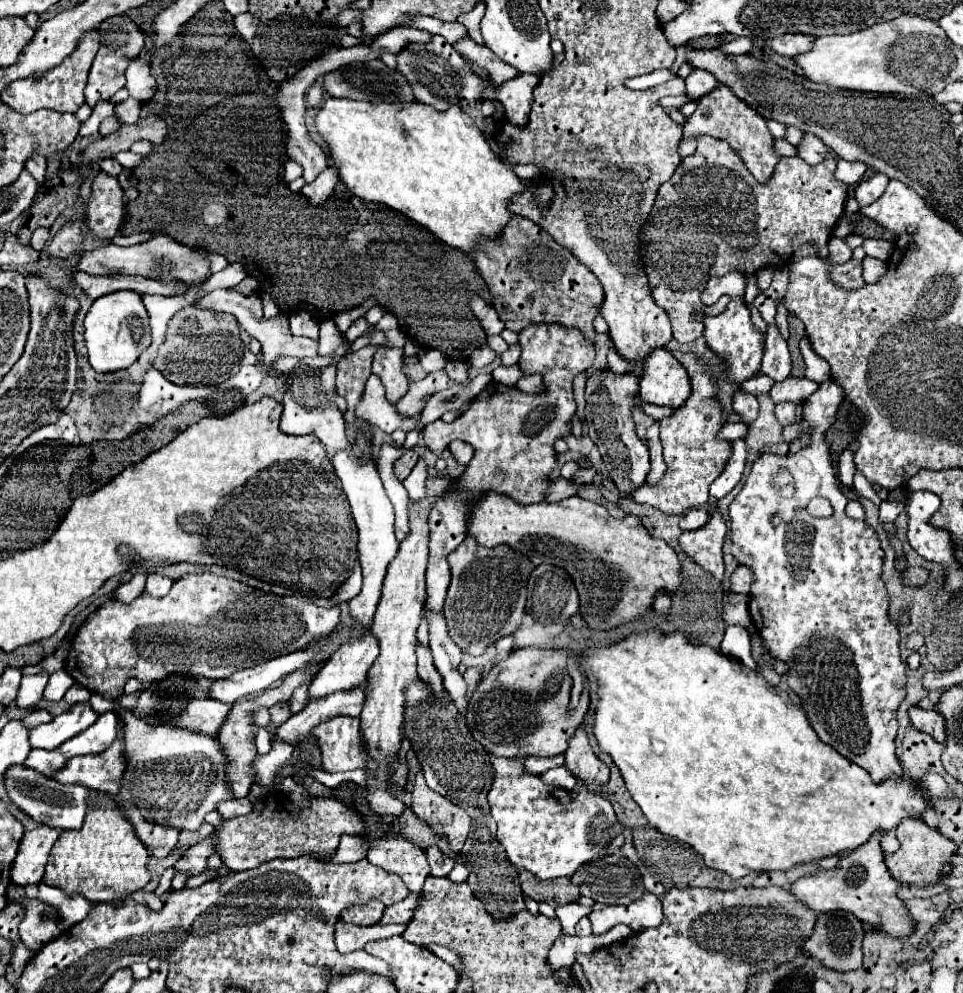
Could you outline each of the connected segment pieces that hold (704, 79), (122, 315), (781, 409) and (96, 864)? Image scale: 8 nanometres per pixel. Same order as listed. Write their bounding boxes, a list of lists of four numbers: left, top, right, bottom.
[[686,69,718,99],[84,291,150,373],[774,401,796,427],[42,795,150,903]]

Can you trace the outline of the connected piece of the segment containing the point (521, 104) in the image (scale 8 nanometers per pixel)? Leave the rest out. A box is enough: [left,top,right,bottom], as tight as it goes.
[492,72,545,125]

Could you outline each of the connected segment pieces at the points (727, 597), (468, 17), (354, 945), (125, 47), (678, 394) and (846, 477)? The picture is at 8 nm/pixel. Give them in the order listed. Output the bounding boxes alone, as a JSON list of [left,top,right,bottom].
[[724,593,750,627],[456,1,484,43],[334,917,408,953],[84,15,144,107],[640,349,690,409],[838,449,854,487]]

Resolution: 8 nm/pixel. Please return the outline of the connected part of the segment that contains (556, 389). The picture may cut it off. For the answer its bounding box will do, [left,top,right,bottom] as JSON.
[424,323,592,615]

